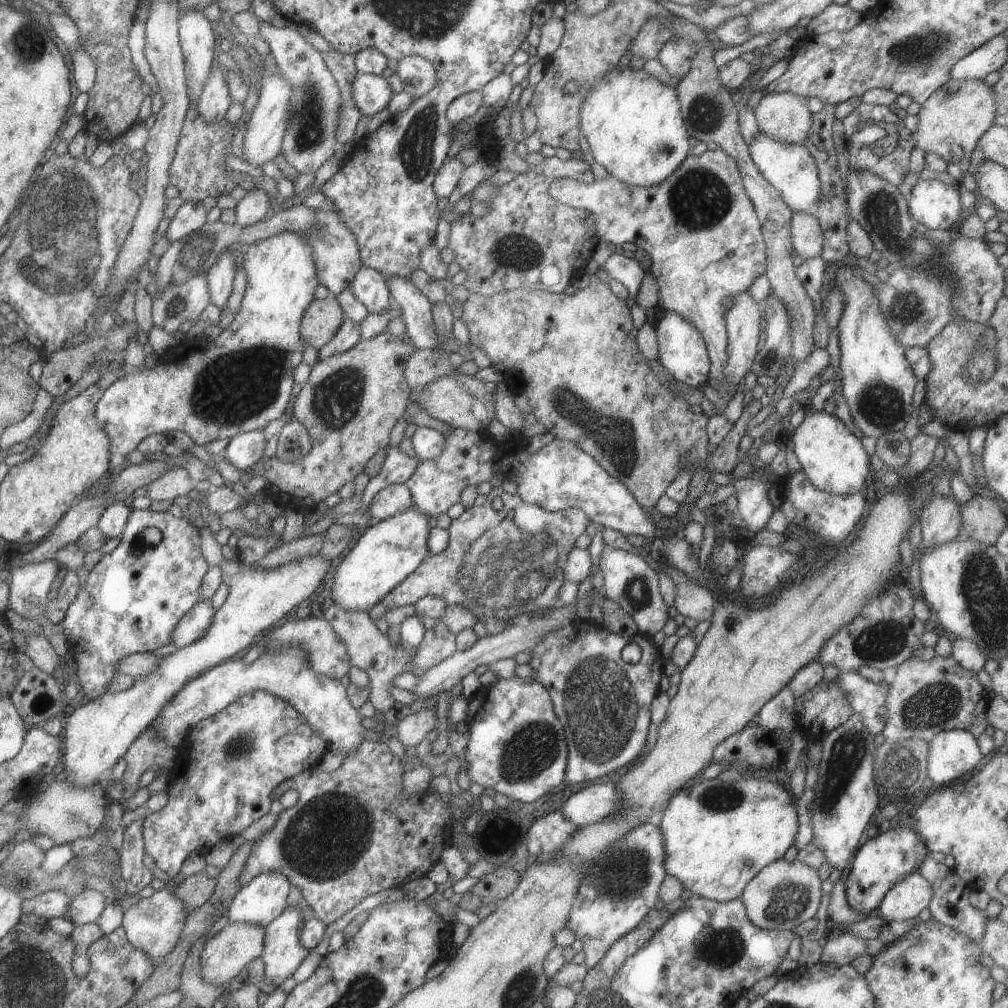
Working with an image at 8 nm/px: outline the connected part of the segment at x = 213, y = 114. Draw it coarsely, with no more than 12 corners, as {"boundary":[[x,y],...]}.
{"boundary":[[216,60],[196,111],[209,123],[223,119],[230,104],[228,84]]}

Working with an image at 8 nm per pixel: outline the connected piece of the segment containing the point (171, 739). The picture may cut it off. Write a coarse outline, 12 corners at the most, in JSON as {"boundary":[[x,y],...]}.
{"boundary":[[302,646],[197,675],[150,726],[178,748],[196,722],[257,689],[288,702],[345,758],[364,740],[344,686]]}

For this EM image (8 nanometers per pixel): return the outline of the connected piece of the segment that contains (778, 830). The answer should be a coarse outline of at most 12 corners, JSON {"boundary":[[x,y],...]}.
{"boundary":[[703,779],[661,810],[666,875],[739,898],[794,843],[790,791]]}

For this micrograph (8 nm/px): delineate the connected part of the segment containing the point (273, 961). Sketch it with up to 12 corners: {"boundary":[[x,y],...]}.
{"boundary":[[302,905],[264,928],[263,982],[275,987],[309,952],[300,943]]}

